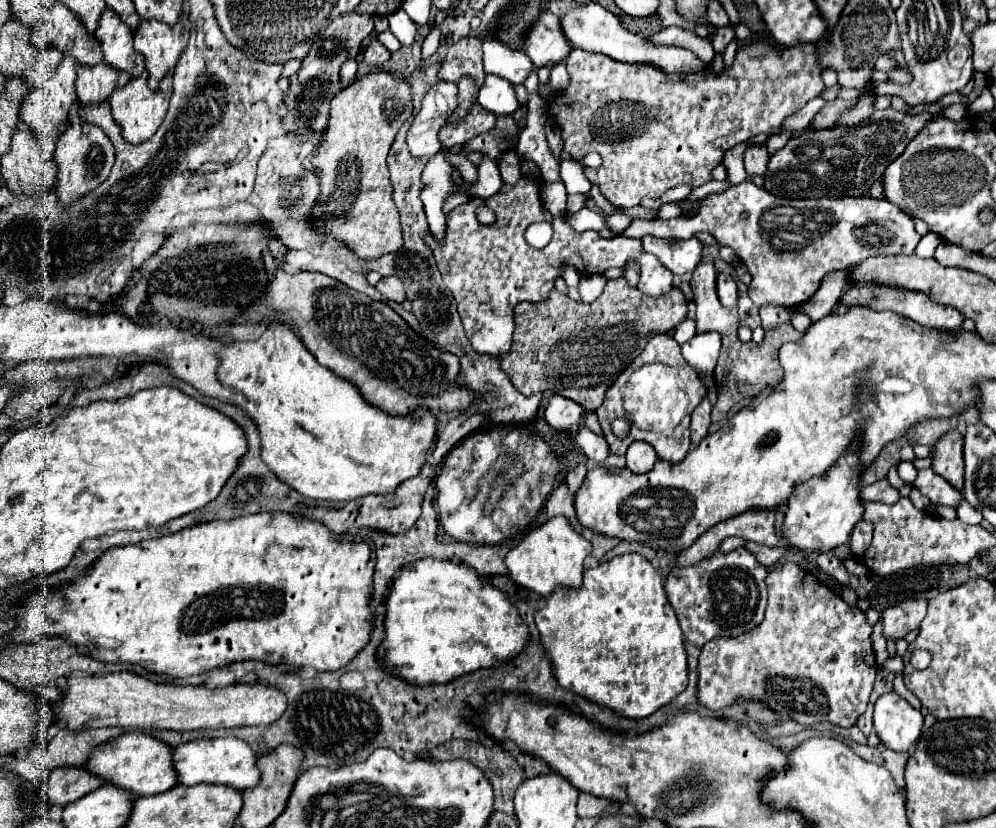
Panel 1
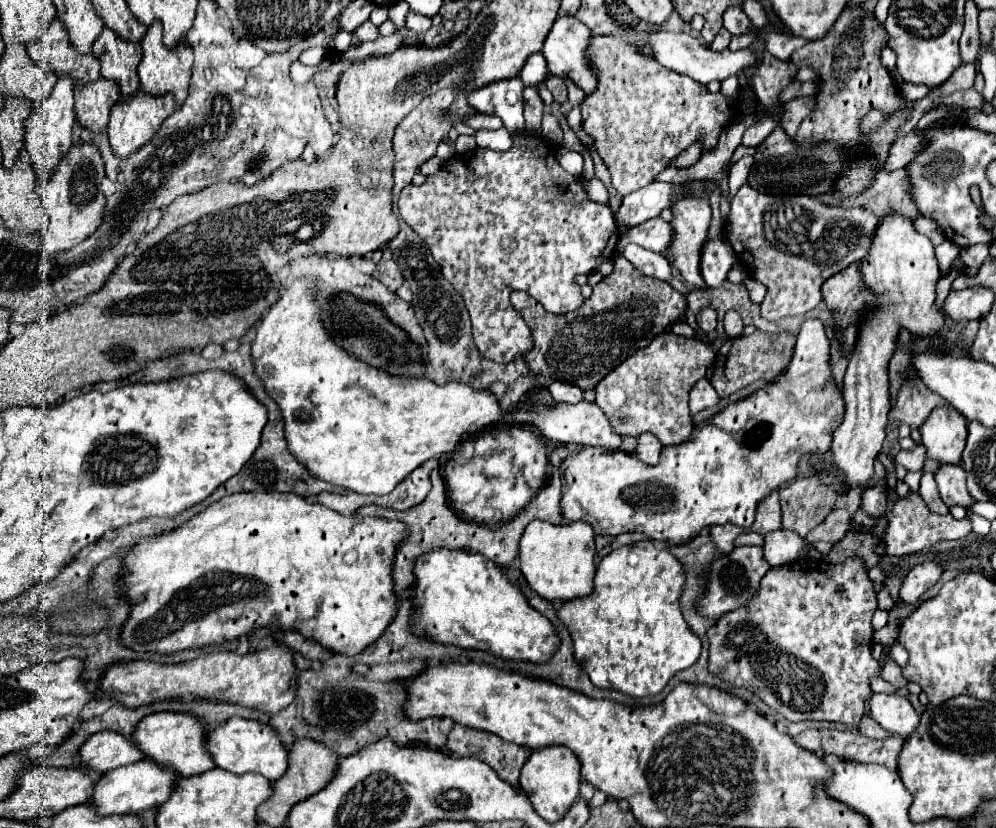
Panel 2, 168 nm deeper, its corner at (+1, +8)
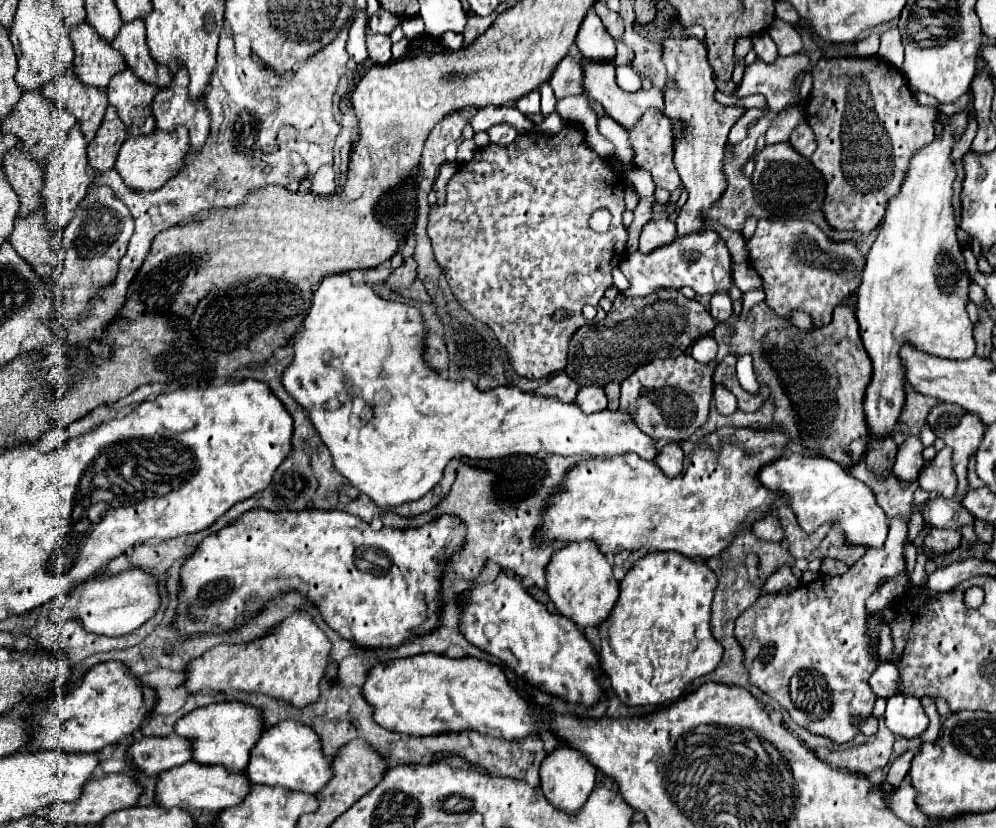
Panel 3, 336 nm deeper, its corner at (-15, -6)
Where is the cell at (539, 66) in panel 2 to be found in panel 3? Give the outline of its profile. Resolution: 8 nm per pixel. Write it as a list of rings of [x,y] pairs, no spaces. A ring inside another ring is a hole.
[[[570,51],[556,67],[552,75],[552,89],[558,99],[568,95],[584,95],[584,71],[580,55]]]

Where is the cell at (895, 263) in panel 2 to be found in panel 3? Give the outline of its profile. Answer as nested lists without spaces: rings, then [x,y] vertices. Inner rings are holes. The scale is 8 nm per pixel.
[[[968,111],[954,113],[946,121],[942,135],[912,155],[906,179],[898,195],[888,201],[880,233],[866,255],[862,283],[856,291],[856,321],[874,365],[864,411],[876,439],[892,435],[892,427],[904,407],[906,371],[900,367],[898,357],[904,341],[914,343],[920,351],[946,359],[968,359],[976,349],[974,323],[966,313],[972,277],[966,271],[962,245],[956,237],[958,223],[952,207],[956,169],[950,153],[966,125]]]

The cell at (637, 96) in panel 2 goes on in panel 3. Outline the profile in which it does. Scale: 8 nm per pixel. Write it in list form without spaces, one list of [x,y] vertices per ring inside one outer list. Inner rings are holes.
[[[646,111],[640,123],[628,131],[634,145],[636,167],[652,173],[656,187],[674,191],[680,185],[678,171],[672,161],[672,127],[670,121],[658,111]]]

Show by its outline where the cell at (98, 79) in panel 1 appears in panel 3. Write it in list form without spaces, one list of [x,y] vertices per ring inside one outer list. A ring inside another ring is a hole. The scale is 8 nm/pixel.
[[[108,107],[96,139],[88,145],[88,165],[98,173],[110,171],[116,163],[116,155],[126,137],[128,133],[124,123],[118,119],[116,111]]]

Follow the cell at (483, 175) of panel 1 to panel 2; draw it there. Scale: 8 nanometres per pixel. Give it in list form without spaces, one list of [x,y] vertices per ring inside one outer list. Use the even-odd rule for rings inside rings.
[[[476,113],[474,117],[470,117],[466,121],[474,131],[482,131],[482,129],[500,129],[502,121],[492,117],[492,115],[484,115],[484,113]]]

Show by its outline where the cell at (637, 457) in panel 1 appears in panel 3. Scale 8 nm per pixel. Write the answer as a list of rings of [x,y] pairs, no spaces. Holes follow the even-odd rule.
[[[668,443],[662,447],[656,463],[668,477],[676,477],[682,471],[682,461],[684,461],[684,451],[678,443]]]

